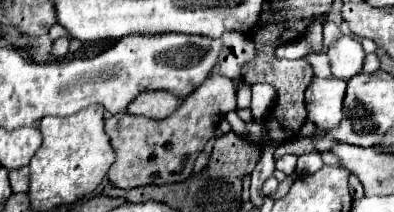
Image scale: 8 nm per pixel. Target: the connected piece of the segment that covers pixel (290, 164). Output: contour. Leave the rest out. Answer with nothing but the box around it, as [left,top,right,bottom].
[276,154,298,174]

